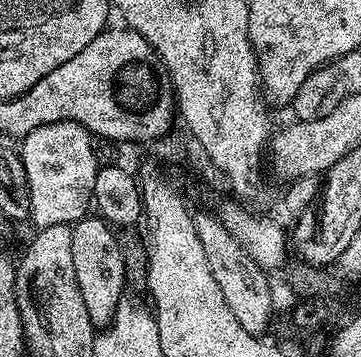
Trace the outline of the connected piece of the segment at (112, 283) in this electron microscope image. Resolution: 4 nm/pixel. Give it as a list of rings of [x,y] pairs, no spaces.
[[[88,213],[78,219],[71,227],[73,233],[73,269],[77,269],[77,289],[81,289],[81,298],[85,300],[85,309],[89,312],[89,321],[97,329],[108,327],[119,308],[119,302],[125,298],[123,291],[127,287],[127,263],[123,260],[123,249],[114,235],[112,224],[95,213]]]

